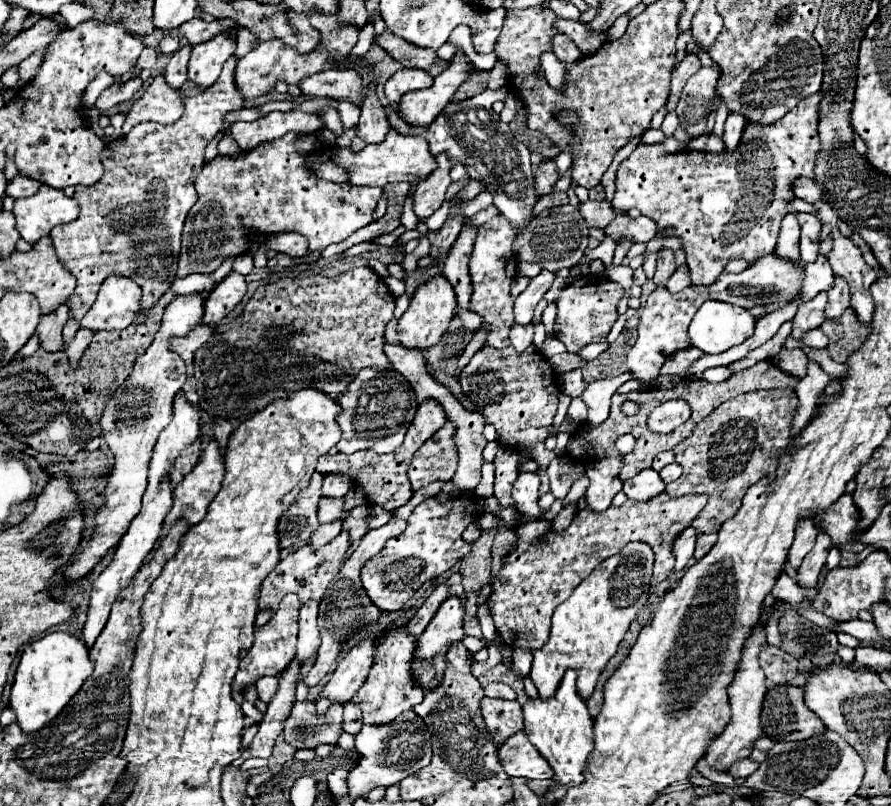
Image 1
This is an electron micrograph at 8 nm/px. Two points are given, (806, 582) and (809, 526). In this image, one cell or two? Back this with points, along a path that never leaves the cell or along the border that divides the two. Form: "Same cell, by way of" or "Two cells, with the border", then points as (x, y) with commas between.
Two cells, with the border (797, 569), (799, 569), (799, 566), (801, 566), (801, 564), (803, 563), (805, 556), (814, 548), (816, 542), (816, 535), (818, 534), (819, 528)

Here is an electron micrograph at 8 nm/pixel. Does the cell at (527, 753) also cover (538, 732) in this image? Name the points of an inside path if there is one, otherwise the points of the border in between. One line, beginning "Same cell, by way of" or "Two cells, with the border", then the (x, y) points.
Two cells, with the border (524, 731), (527, 733), (531, 744), (539, 750), (543, 758), (553, 768), (554, 776), (552, 780)

